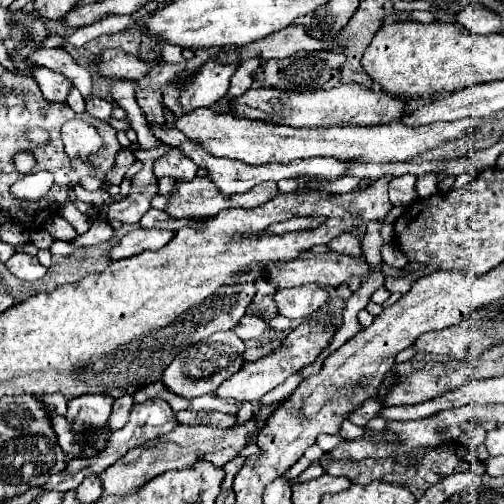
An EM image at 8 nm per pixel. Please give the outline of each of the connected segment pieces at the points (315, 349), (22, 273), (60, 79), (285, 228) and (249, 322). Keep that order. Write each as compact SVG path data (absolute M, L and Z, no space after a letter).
M316 316L314 320L300 324L298 328L294 328L282 342L280 348L276 348L272 354L266 354L258 360L246 362L242 364L242 368L226 382L222 382L218 386L218 390L214 392L218 398L234 398L236 402L256 402L260 400L266 392L274 390L278 384L282 384L290 374L296 374L298 370L302 370L304 366L312 364L320 352L330 344L336 328L332 324L326 324L330 320L330 316Z
M16 252L8 262L6 262L6 268L20 280L40 280L44 274L46 274L46 268L38 262L36 256L30 256L30 254L22 254L22 252Z
M40 66L32 68L28 72L28 76L32 76L36 80L42 94L50 102L64 102L70 92L70 86L72 86L72 82L68 78L64 78L62 74L56 74L56 72L52 72L48 68L40 68Z
M292 218L292 220L286 220L286 222L280 222L280 224L272 224L268 228L268 232L274 232L274 234L286 234L286 232L298 232L298 230L306 230L306 228L316 228L316 224L324 222L322 218Z
M244 316L236 326L234 326L234 332L244 340L244 342L250 342L250 340L256 340L262 336L262 332L270 328L264 320L258 320L254 316Z

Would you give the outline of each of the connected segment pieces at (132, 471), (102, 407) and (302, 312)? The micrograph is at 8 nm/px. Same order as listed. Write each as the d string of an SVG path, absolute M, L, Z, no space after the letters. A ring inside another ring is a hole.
M248 420L244 426L236 426L236 428L214 428L214 426L184 428L184 426L176 426L172 432L166 432L166 434L158 436L156 440L150 440L148 444L142 444L142 446L126 452L114 466L110 466L100 476L102 486L104 486L104 496L108 496L108 494L134 494L144 482L152 480L154 476L168 472L168 470L192 468L198 460L206 460L206 462L212 462L216 468L222 468L256 434L258 434L258 430L256 430L254 420Z
M106 394L76 396L68 400L66 418L74 420L74 430L86 436L90 430L102 428L102 424L108 422L108 416L112 412L112 402L114 398Z
M302 284L302 286L278 290L274 300L282 316L296 320L296 318L308 318L314 312L318 312L322 306L326 306L330 294L318 284Z

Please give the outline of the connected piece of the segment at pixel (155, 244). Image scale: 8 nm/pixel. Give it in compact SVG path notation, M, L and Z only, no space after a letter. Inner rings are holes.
M134 228L130 230L116 246L110 250L110 260L120 260L128 258L134 254L140 254L144 250L160 250L170 242L174 232L168 230L144 230L144 228Z

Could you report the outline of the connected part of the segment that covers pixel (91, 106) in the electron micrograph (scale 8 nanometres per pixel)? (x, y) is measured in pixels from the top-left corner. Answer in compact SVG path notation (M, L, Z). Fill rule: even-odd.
M88 96L86 98L86 112L92 114L94 118L100 118L100 120L108 120L110 118L110 112L112 112L112 104L98 98L98 96Z

